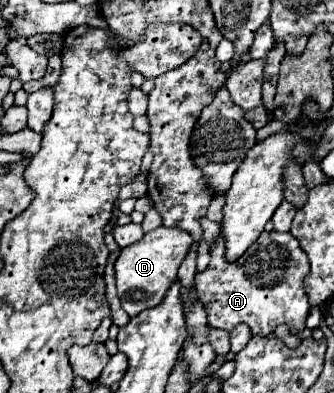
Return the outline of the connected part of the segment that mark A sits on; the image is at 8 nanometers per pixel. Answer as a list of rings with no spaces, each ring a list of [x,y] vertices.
[[[264,232],[258,238],[258,246],[250,246],[236,262],[224,258],[226,242],[216,238],[210,250],[210,264],[206,270],[196,272],[196,290],[206,306],[208,322],[212,328],[232,330],[238,324],[248,324],[252,334],[266,336],[274,332],[278,324],[288,324],[292,334],[298,334],[306,326],[310,312],[308,294],[304,290],[304,276],[308,274],[308,256],[292,234]]]

